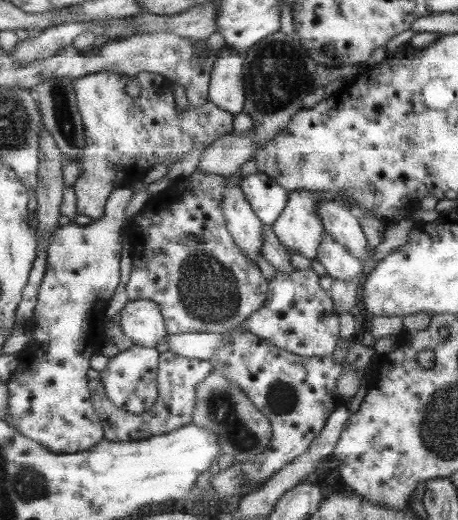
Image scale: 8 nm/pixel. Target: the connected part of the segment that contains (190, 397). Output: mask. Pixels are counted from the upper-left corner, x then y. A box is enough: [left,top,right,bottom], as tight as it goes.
[89,350,213,441]

